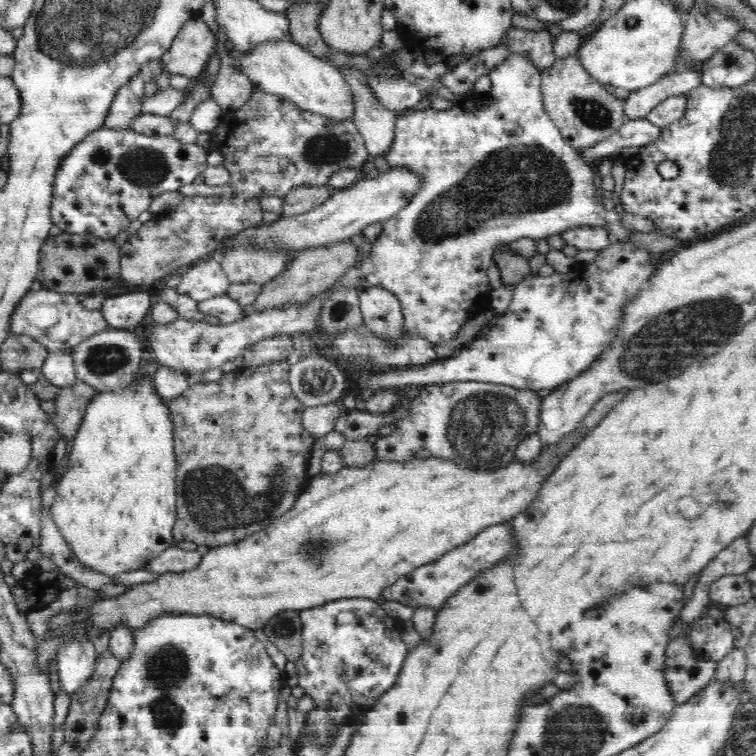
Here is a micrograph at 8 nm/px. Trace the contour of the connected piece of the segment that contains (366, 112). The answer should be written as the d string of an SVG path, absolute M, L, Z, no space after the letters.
M338 68L352 89L354 97L353 123L364 137L365 147L372 158L384 158L394 142L396 116L384 108L367 85L366 72L359 68Z

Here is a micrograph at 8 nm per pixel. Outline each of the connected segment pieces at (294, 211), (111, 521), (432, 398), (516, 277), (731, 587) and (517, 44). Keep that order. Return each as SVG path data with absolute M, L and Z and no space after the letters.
M306 186L294 188L284 196L283 210L280 216L289 217L299 215L320 206L331 198L332 188Z
M139 377L132 385L120 391L102 391L95 395L95 399L87 406L84 412L82 423L78 432L75 434L69 453L69 463L64 470L59 472L55 481L57 483L56 495L51 505L51 515L60 529L61 536L68 544L69 550L73 552L75 558L79 560L84 567L91 568L92 571L100 572L105 576L116 576L124 572L134 572L138 568L142 570L144 564L152 563L170 547L174 547L176 542L172 537L172 528L175 526L177 518L176 506L176 468L177 461L175 458L173 444L173 427L171 424L171 414L166 400L161 400L154 389L154 380L150 378Z
M469 381L464 383L426 385L408 401L407 416L396 420L394 431L374 438L376 461L408 464L417 459L438 457L459 464L461 468L502 468L515 460L515 451L529 435L535 435L540 426L542 397L536 391L521 390L493 383Z
M507 243L500 244L494 249L493 260L499 267L501 284L506 286L516 286L522 283L524 278L533 275L528 260L513 251L508 251Z
M745 574L724 575L710 586L709 598L712 603L718 602L727 607L738 606L753 598L751 588Z
M511 27L501 42L508 47L508 53L528 56L528 59L532 59L536 68L542 72L552 66L557 59L551 40L548 29L535 31Z

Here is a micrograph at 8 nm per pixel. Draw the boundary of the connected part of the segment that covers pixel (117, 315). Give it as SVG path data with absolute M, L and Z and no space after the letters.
M146 291L128 292L105 298L101 309L109 329L140 330L149 321L152 300Z

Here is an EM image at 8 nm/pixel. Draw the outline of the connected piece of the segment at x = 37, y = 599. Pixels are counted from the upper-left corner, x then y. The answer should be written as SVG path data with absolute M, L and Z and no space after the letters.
M32 567L23 579L17 580L11 590L15 606L19 614L24 616L28 612L44 608L46 604L54 602L62 592L76 586L78 581L61 571L41 571Z

